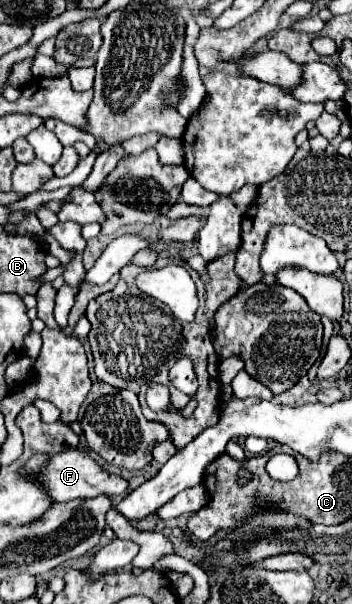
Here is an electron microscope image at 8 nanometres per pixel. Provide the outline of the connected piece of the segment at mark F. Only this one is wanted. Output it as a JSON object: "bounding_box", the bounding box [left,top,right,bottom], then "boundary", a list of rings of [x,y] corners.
{"bounding_box":[25,449,127,501],"boundary":[[[67,449],[61,455],[53,455],[53,459],[45,459],[43,455],[35,455],[29,461],[29,467],[25,467],[25,473],[37,475],[45,487],[49,487],[49,493],[53,495],[53,501],[71,501],[71,499],[87,499],[87,497],[97,497],[97,495],[123,495],[127,489],[127,479],[121,475],[107,473],[97,461],[87,451],[81,449]]]}

